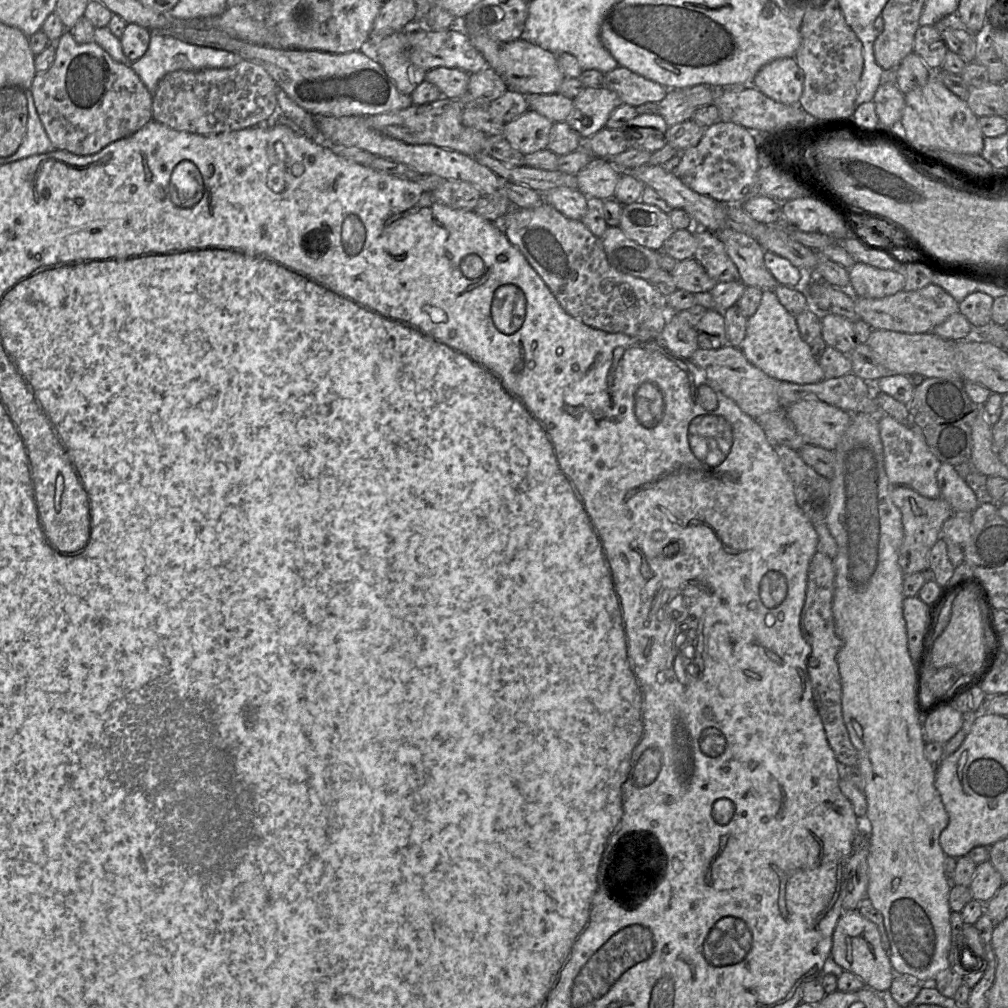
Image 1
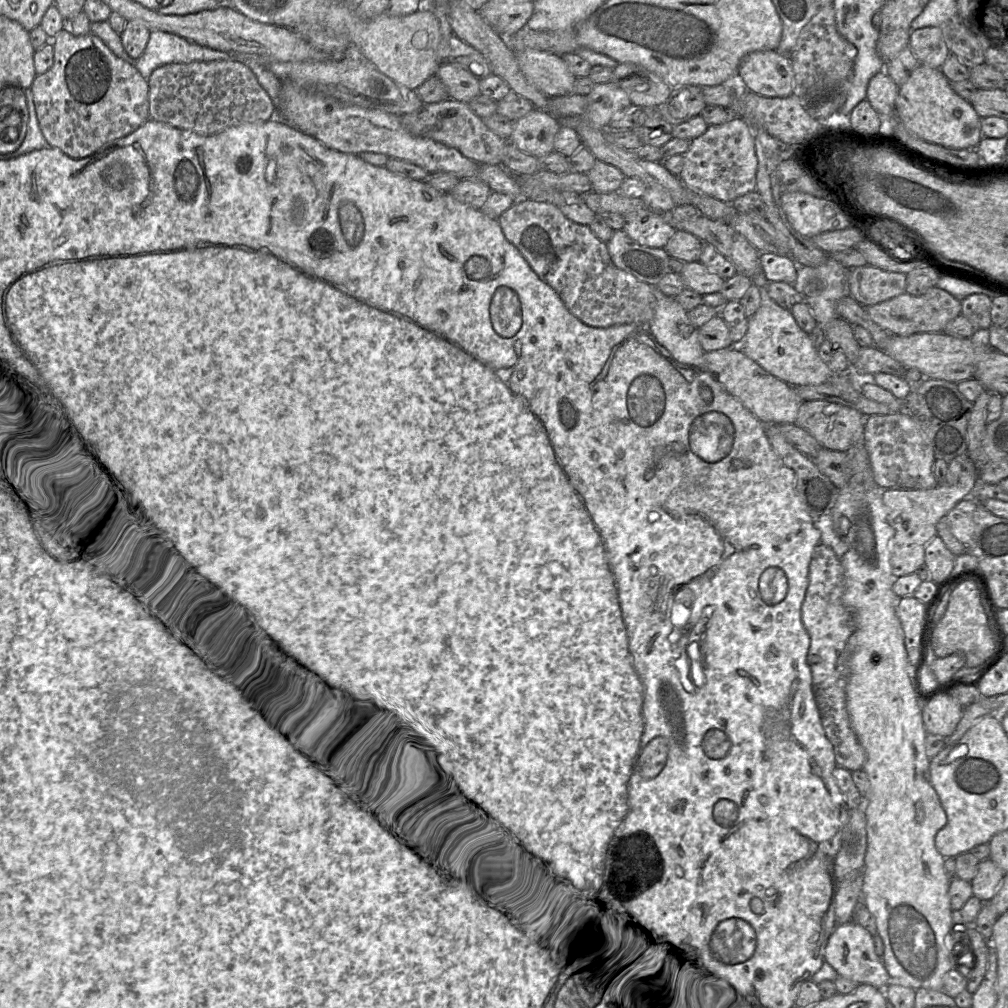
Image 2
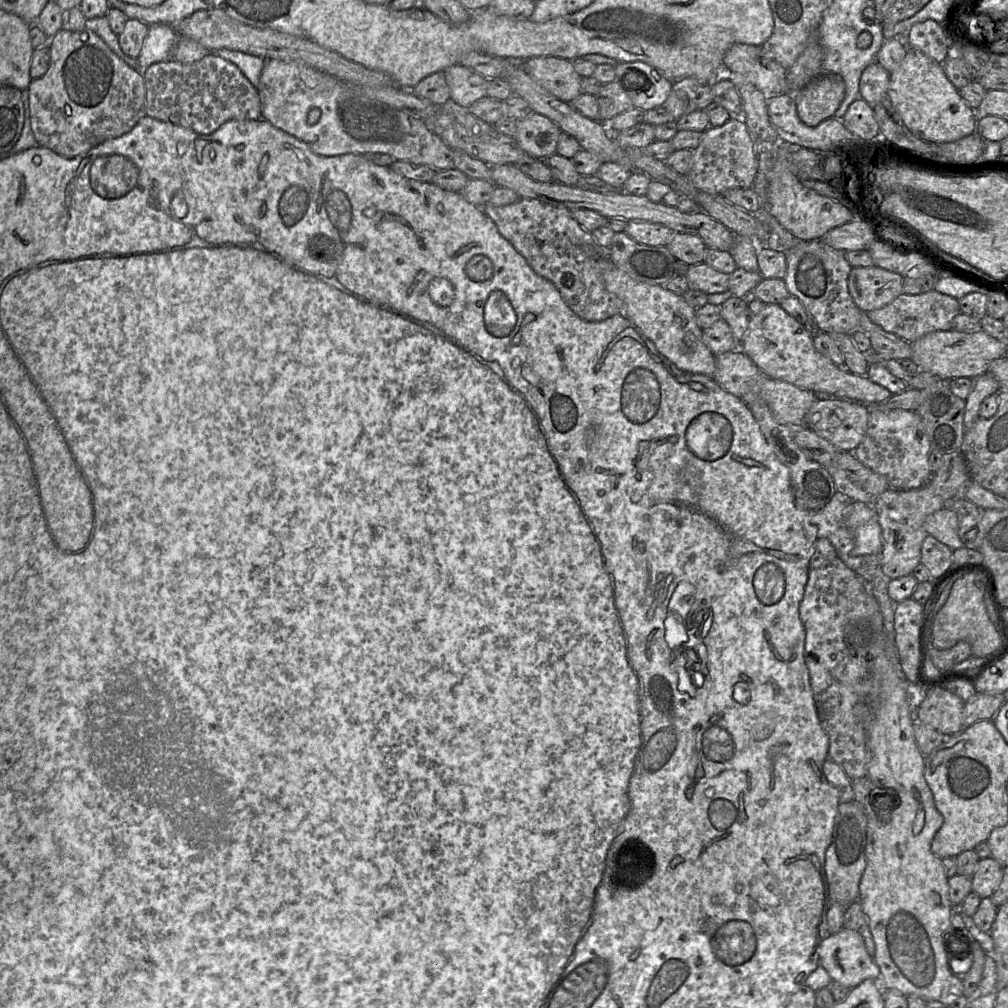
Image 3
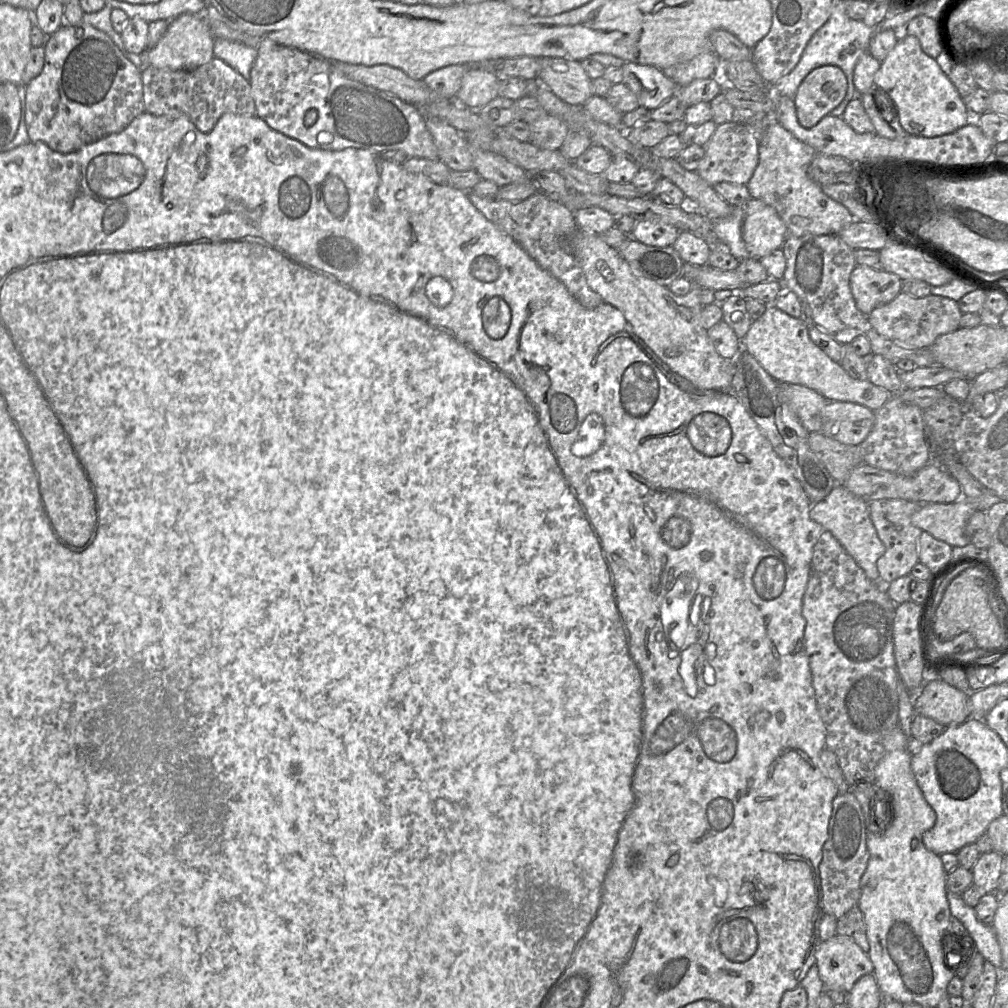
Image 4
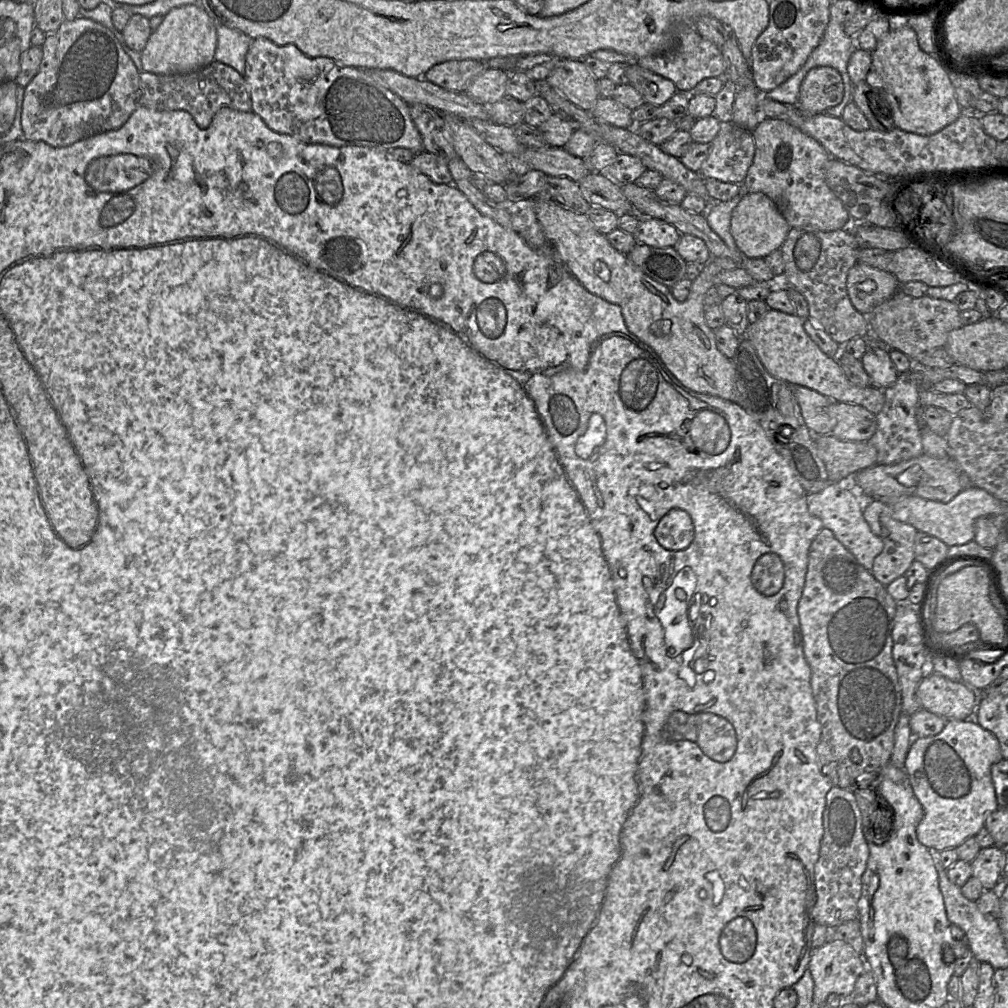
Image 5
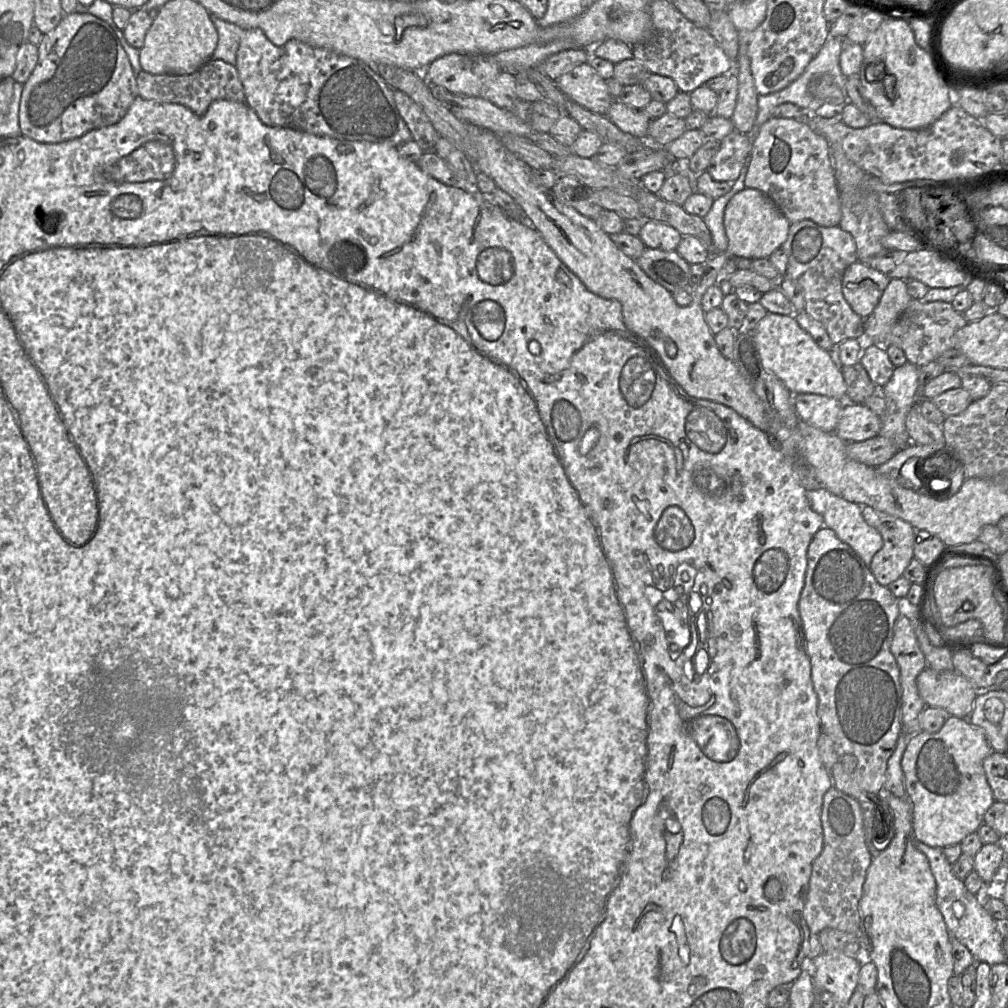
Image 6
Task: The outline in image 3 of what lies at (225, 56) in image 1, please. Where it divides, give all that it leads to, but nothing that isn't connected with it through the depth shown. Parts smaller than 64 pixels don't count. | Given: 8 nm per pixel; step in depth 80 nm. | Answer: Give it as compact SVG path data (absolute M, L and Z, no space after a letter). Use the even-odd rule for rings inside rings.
M153 24L149 26L148 34L142 50L137 57L138 70L144 71L154 63L172 60L172 51L180 35L169 24Z

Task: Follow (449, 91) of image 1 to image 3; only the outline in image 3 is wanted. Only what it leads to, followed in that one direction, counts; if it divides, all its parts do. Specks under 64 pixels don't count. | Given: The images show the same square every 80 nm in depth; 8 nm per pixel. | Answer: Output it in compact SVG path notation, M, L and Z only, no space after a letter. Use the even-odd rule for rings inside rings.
M462 64L452 65L444 70L454 104L469 108L475 101L486 96L487 79Z

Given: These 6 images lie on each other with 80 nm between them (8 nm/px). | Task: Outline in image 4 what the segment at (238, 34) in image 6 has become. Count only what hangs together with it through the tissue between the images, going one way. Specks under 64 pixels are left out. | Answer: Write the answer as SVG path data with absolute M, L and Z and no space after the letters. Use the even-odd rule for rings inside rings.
M215 38L213 54L249 81L250 71L257 57L256 48L228 39Z

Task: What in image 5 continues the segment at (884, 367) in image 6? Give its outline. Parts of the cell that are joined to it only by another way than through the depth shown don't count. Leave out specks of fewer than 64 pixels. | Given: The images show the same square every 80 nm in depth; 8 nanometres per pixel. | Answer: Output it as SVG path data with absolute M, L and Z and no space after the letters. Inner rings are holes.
M870 343L861 361L874 387L885 389L897 380L899 373L889 356L887 347L879 343Z

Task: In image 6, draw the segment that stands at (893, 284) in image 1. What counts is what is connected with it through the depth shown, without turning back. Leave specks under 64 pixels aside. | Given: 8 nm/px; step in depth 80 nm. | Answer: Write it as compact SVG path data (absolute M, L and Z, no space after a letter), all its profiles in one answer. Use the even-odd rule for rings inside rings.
M857 261L842 277L842 293L852 310L866 319L877 306L890 278L869 265Z

